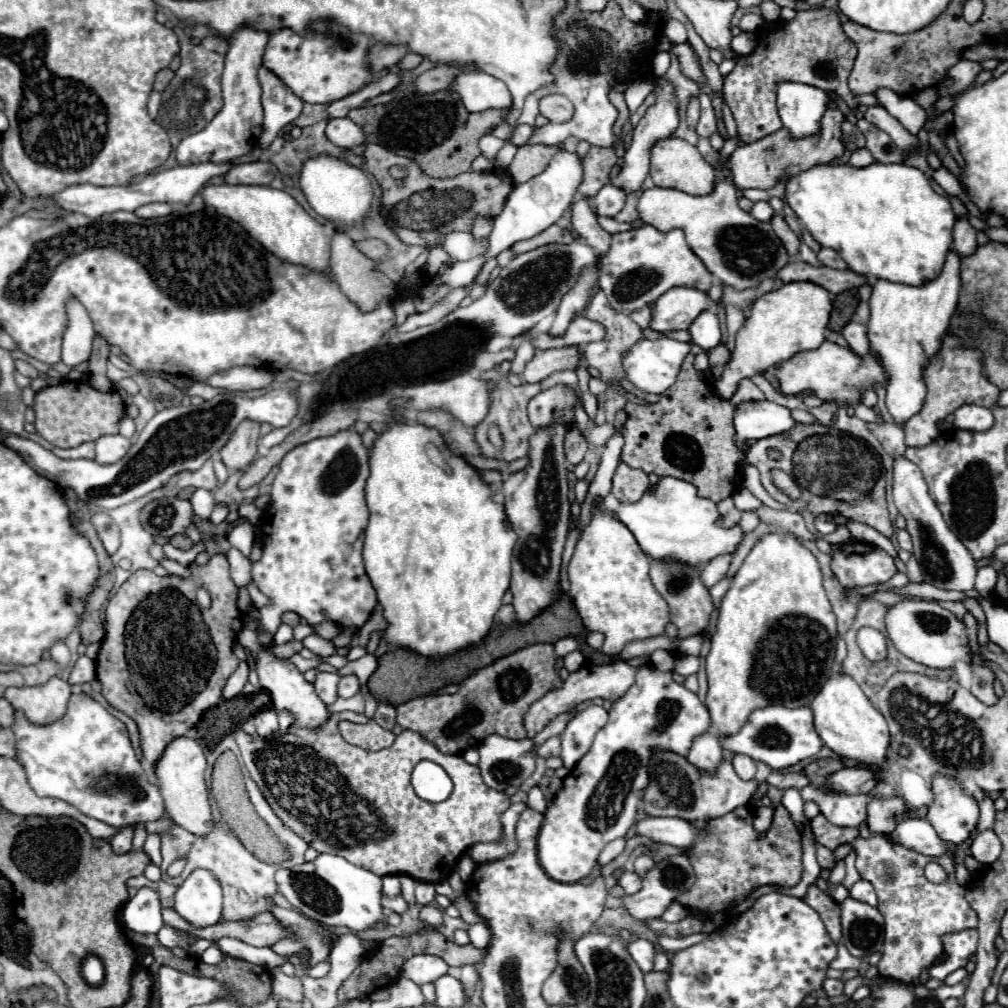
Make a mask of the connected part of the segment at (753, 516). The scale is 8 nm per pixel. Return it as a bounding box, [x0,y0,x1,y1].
[740,510,760,534]

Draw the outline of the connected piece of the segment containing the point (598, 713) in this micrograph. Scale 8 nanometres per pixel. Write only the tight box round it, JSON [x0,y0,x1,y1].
[562,704,608,770]

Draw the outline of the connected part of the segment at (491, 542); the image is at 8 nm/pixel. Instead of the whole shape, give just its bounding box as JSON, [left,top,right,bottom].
[364,420,516,658]

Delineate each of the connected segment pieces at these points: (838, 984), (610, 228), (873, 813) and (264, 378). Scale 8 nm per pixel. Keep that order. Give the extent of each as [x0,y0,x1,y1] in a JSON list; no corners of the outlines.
[[822,978,844,996],[598,218,632,234],[866,798,906,834],[206,366,274,392]]

